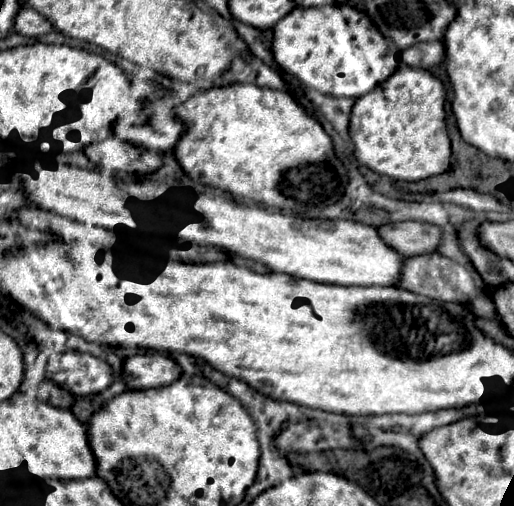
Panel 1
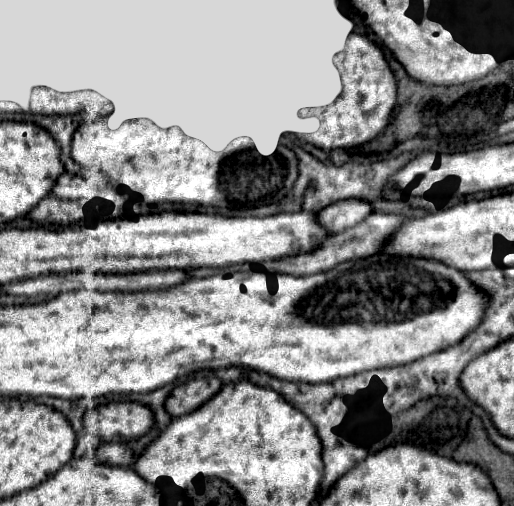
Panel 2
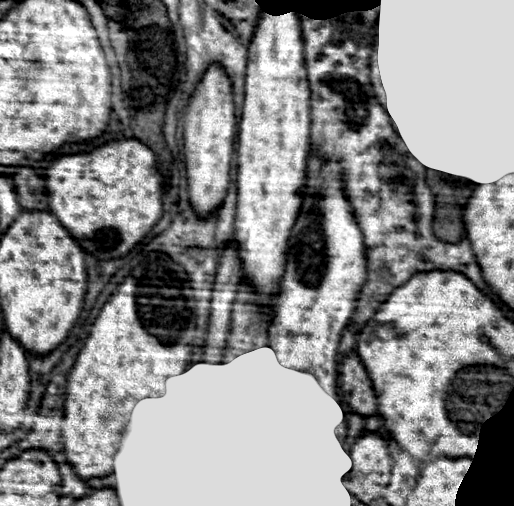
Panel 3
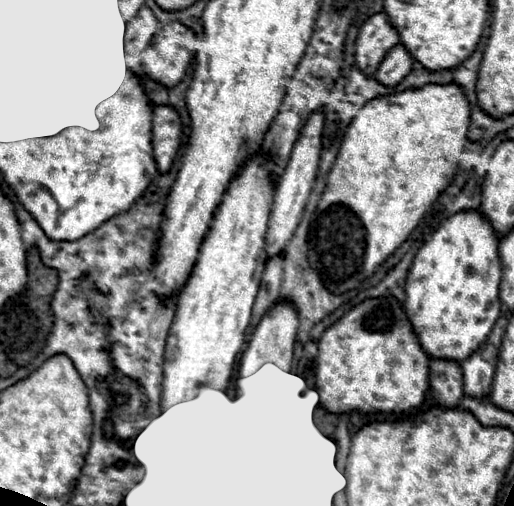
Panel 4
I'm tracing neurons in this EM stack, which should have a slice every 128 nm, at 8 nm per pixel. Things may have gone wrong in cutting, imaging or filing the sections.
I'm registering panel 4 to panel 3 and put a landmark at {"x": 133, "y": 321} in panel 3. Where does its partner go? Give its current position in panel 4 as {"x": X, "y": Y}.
{"x": 369, "y": 242}

